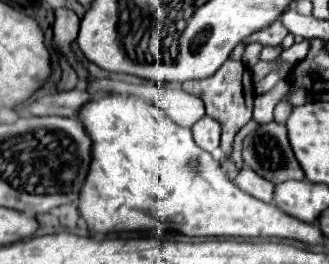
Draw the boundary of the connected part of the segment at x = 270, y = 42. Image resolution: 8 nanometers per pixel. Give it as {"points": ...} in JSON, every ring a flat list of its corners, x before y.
{"points":[[276,20,276,22,272,22,270,26,262,28,260,32,248,36,246,40,248,40,248,44,250,44,250,42,260,42,262,46,280,46,282,40,286,38,286,34,288,34,288,32,286,32,284,24]]}

